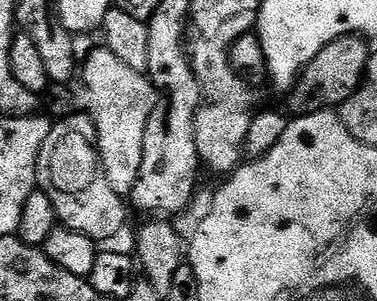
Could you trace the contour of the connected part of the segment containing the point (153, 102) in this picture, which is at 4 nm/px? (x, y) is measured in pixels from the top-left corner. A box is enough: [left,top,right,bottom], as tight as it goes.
[82,45,159,197]

